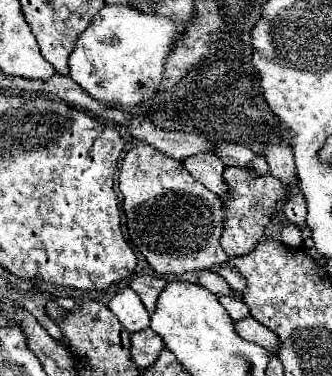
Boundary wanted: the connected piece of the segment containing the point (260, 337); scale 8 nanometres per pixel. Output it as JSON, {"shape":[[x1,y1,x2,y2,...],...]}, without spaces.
{"shape":[[251,317,237,321,237,323,235,323,235,333,237,333,241,339,245,339,245,341,263,345,269,353,275,353,275,351,277,351,279,339,273,335,273,331,269,331,267,327,263,327,259,321,255,321,255,319,251,319]]}

